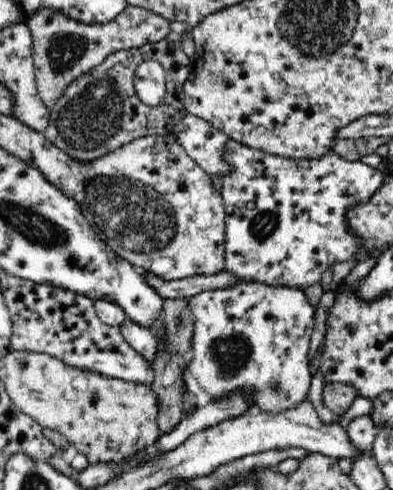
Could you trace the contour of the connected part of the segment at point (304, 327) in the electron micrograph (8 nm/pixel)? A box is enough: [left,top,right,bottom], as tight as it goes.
[188,282,315,412]

